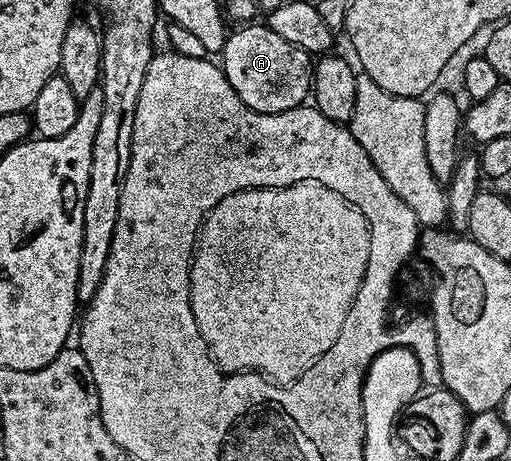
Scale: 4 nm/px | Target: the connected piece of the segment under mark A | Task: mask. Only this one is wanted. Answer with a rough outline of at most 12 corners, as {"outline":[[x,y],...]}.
{"outline":[[265,25],[231,30],[226,80],[260,113],[307,102],[312,56]]}

